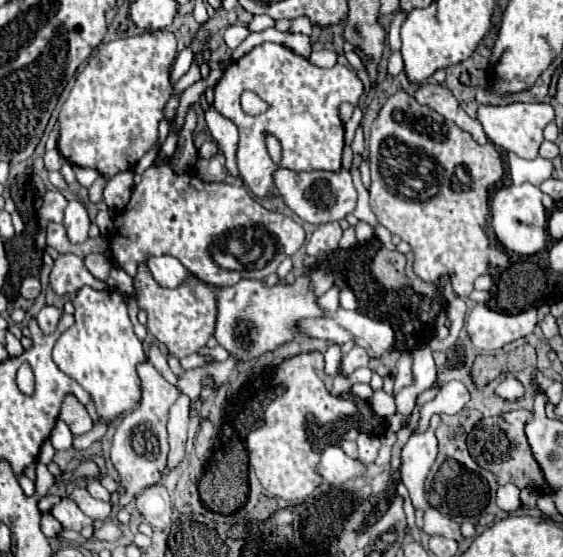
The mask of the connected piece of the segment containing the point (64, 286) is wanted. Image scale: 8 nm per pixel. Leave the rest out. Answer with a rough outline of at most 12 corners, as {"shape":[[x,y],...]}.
{"shape":[[74,253],[56,259],[50,285],[58,295],[80,287],[106,291]]}

